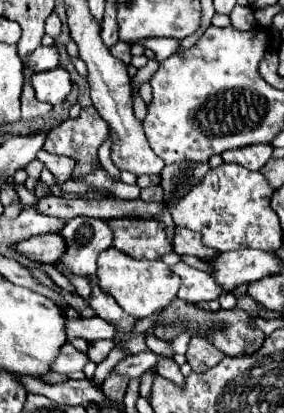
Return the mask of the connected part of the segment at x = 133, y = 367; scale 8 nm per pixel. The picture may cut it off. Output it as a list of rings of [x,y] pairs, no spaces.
[[[143,351],[137,355],[129,355],[123,361],[117,363],[117,373],[125,375],[125,377],[139,377],[141,373],[145,373],[149,367],[155,367],[161,359],[165,359],[165,355],[157,355],[153,351]]]

